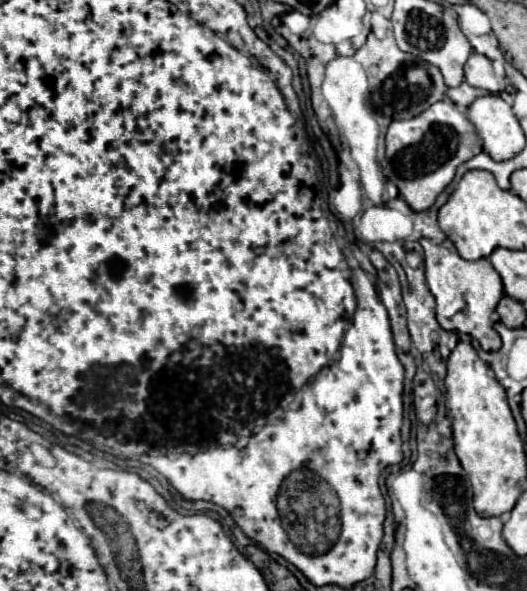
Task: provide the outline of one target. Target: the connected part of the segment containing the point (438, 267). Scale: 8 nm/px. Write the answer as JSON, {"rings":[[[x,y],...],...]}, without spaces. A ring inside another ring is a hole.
{"rings":[[[421,239],[421,247],[425,251],[425,281],[437,301],[439,325],[447,331],[471,335],[479,341],[483,351],[499,351],[501,337],[493,329],[491,315],[495,313],[499,297],[503,297],[503,283],[493,265],[487,259],[465,261],[455,249],[435,245],[429,239]]]}

